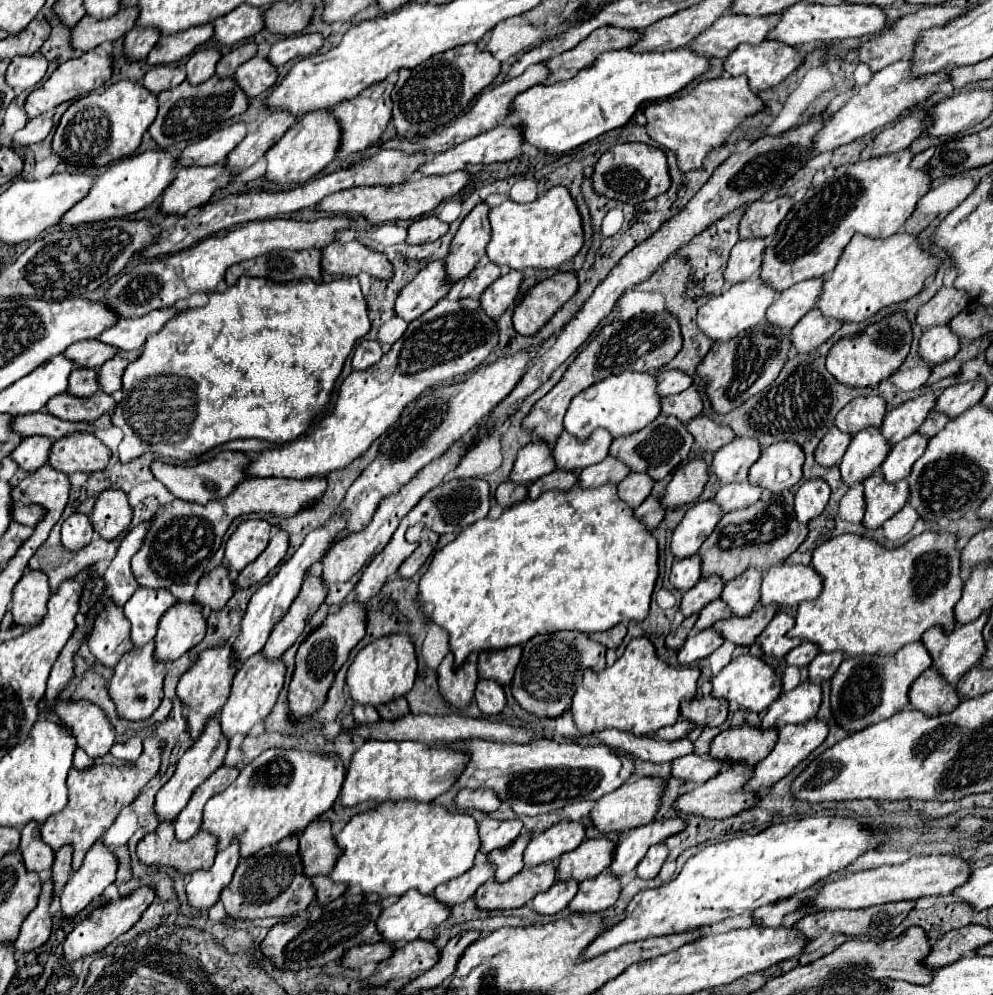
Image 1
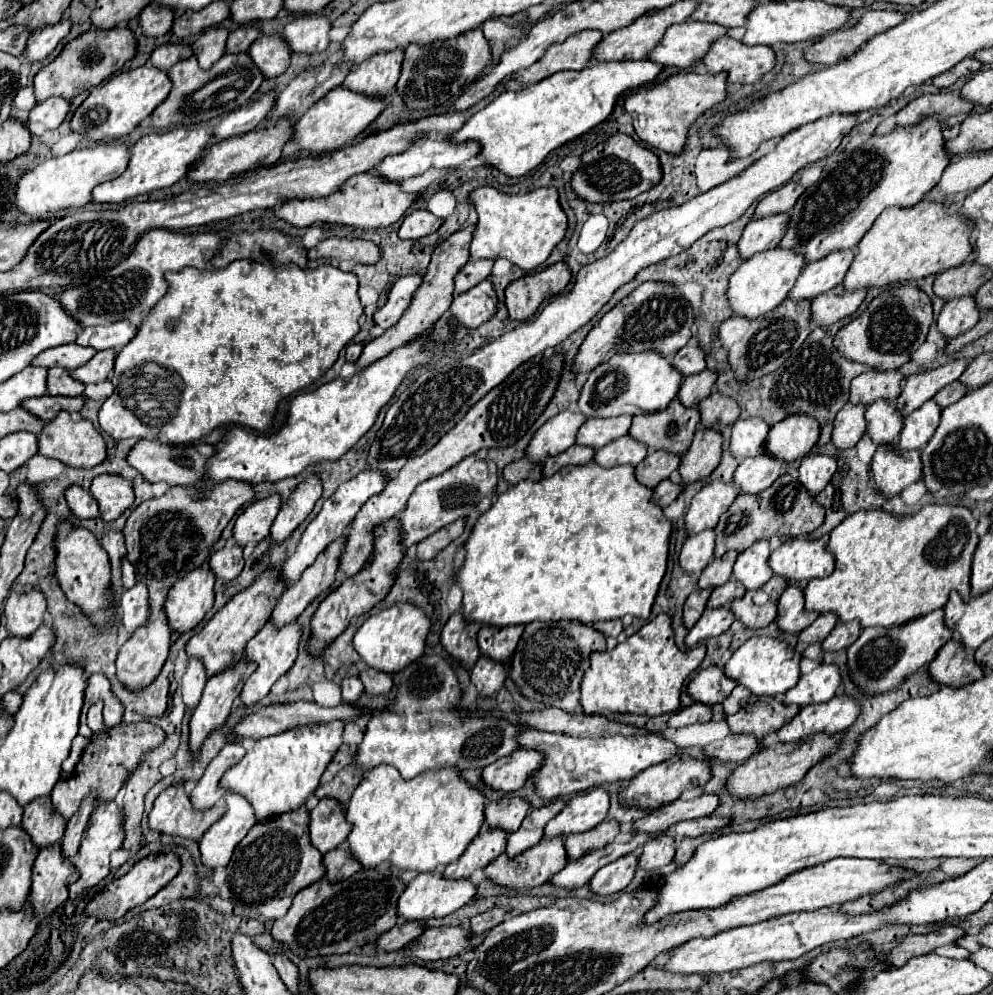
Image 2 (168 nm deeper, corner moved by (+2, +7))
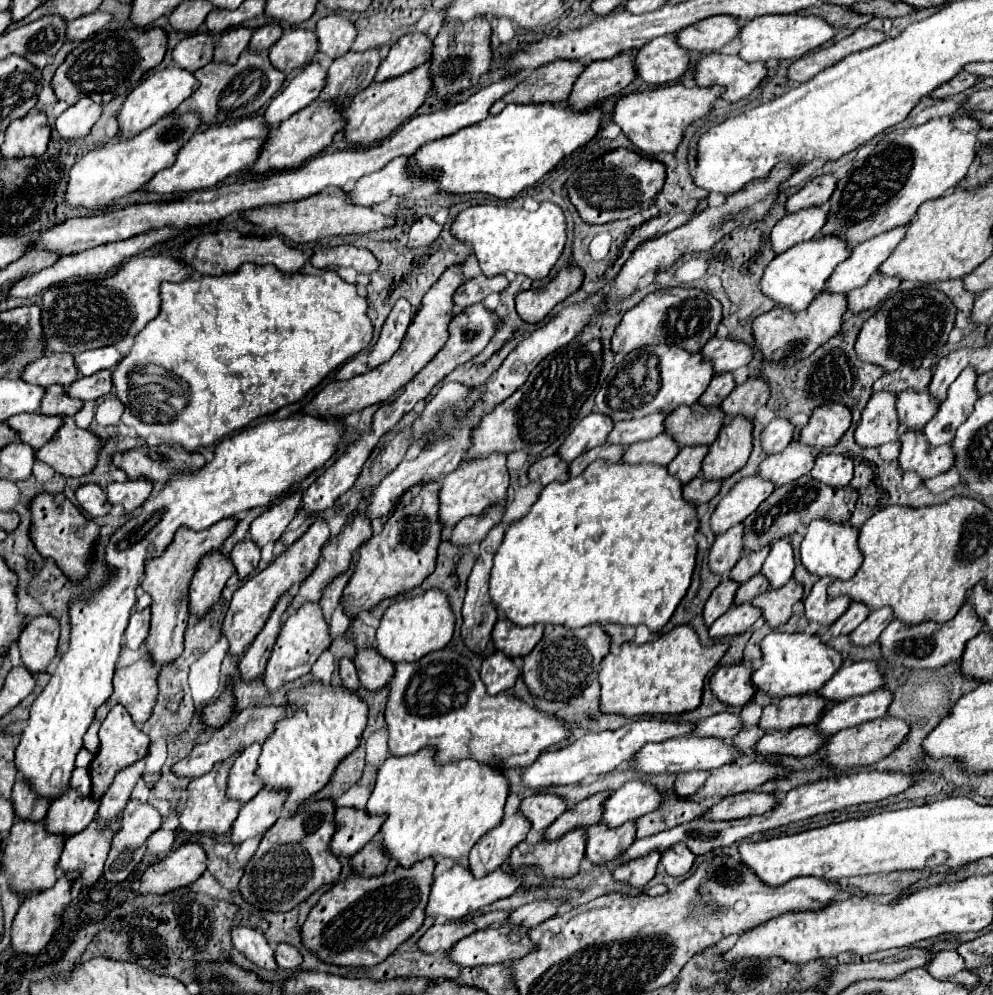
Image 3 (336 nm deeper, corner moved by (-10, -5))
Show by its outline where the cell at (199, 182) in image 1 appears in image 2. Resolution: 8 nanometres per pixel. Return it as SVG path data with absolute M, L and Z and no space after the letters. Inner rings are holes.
M284 120L284 124L276 124L276 128L256 128L252 132L222 140L218 144L212 144L204 150L204 156L190 166L186 178L190 182L226 182L234 176L244 176L248 172L254 172L258 168L264 166L272 166L278 162L284 144L290 140L292 136L292 126L296 120Z

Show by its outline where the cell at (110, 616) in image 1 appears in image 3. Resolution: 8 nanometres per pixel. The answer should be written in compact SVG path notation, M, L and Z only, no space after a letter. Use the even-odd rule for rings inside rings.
M38 494L30 502L32 524L30 524L30 540L42 556L50 556L58 568L70 580L82 580L88 574L88 554L92 552L92 544L98 536L98 524L84 518L80 510L64 496L64 494Z

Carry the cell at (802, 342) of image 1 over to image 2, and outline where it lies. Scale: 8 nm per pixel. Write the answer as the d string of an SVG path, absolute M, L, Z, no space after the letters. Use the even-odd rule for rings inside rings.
M836 286L812 300L810 322L812 326L830 326L850 314L862 304L866 292L844 292L842 286Z

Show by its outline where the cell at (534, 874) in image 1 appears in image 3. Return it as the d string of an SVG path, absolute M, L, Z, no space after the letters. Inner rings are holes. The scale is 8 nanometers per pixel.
M574 828L560 838L548 840L542 834L538 838L520 842L510 856L514 870L522 866L538 866L544 876L574 876L580 870L580 862L586 850L584 828Z

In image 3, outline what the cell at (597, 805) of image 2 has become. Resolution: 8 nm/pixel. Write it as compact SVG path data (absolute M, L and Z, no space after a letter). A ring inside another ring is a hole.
M630 780L604 802L604 822L612 828L654 812L664 802L664 794L642 780Z

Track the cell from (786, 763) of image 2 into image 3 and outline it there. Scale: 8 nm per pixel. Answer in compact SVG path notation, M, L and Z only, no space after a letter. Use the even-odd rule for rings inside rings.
M884 716L884 718L876 718L870 722L864 722L860 726L854 728L846 728L836 732L834 736L830 736L830 740L826 742L826 754L828 754L828 762L836 768L846 768L846 766L870 766L880 762L882 758L886 758L890 752L896 750L896 746L900 746L908 736L910 726L904 724L902 718L896 716Z

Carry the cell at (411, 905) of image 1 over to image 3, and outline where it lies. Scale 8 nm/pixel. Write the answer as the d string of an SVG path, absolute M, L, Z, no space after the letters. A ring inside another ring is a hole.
M454 864L450 870L446 870L442 876L434 878L430 900L426 906L426 914L430 916L446 916L448 920L460 920L472 912L478 912L482 906L488 906L500 898L512 896L520 884L522 884L522 874L518 872L506 872L502 868L488 872L482 878L476 878L466 864Z

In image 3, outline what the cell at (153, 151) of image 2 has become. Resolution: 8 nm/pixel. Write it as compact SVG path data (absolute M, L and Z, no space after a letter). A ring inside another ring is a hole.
M254 114L252 118L236 120L236 124L212 126L208 130L198 132L184 148L180 148L178 160L174 162L174 166L158 172L148 182L148 186L144 186L144 190L158 192L158 194L170 194L170 192L192 192L192 190L204 190L204 188L218 186L230 174L236 174L256 162L270 134L268 124L264 122L266 120L262 114Z

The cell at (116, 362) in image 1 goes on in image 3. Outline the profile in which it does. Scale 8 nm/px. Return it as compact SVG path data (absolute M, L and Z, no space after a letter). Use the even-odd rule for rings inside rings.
M112 370L96 372L96 376L80 376L66 388L66 394L70 398L78 398L82 402L98 400L100 396L106 396L112 388L110 374L112 374Z

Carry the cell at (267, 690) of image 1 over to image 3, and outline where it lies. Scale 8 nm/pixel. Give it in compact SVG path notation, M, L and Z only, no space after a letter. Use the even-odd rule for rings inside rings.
M308 602L302 608L298 608L296 612L292 612L290 618L286 620L286 624L276 640L276 646L272 650L272 656L266 664L266 674L264 674L266 688L270 692L274 692L284 682L290 682L290 680L296 680L296 678L308 674L312 664L316 662L316 658L324 650L328 650L330 644L332 644L332 636L328 632L328 622L324 620L324 614L322 614L322 608L318 602Z

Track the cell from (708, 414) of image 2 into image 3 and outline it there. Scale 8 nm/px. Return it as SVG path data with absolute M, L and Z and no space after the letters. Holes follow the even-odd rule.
M762 376L748 378L744 384L736 386L732 394L728 394L728 398L722 402L722 410L726 412L726 416L744 414L754 418L756 410L766 404L768 396L770 396L770 386L766 378Z

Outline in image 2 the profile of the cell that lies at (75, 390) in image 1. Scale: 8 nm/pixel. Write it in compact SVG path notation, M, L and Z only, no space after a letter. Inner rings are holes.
M50 368L48 370L48 394L80 396L82 392L84 392L84 384L74 380L66 368Z

